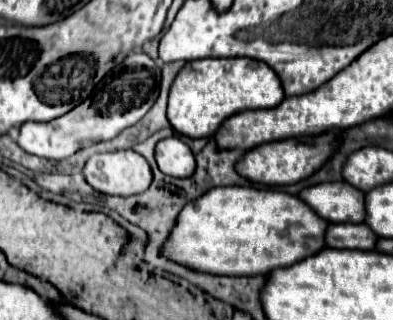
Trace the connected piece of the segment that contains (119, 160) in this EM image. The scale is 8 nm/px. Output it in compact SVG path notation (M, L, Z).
M117 150L93 154L83 166L83 178L101 194L133 196L149 188L153 174L141 154Z

